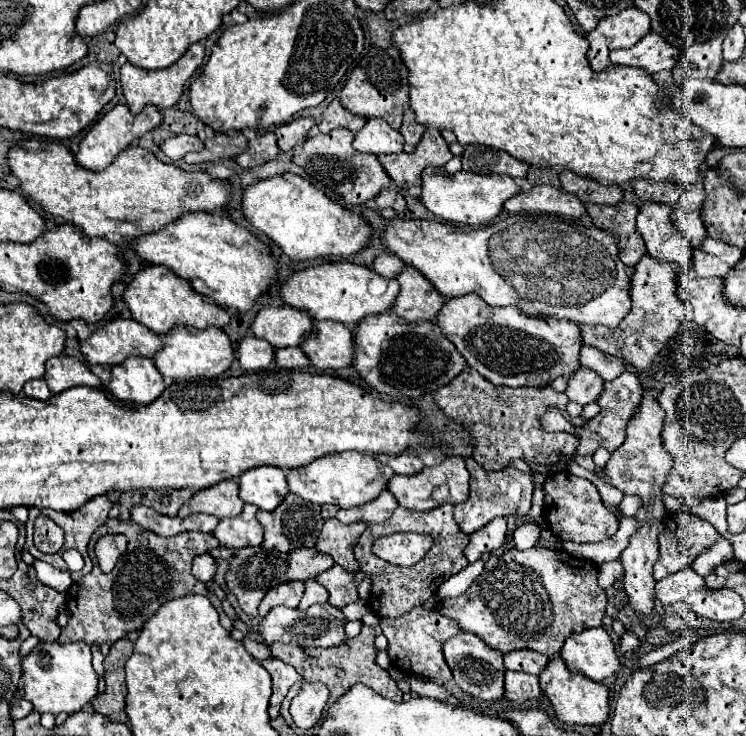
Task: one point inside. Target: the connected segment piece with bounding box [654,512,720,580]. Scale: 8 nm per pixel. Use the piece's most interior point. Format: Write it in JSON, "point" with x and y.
{"point":[685,535]}

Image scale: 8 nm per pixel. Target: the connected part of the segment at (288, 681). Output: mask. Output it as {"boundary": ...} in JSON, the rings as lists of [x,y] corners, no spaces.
{"boundary":[[[266,658],[262,660],[262,666],[268,670],[268,674],[272,676],[272,696],[270,696],[270,706],[268,706],[268,716],[270,720],[278,718],[278,710],[280,710],[280,704],[284,700],[284,696],[288,694],[290,686],[300,682],[302,676],[290,666],[290,664],[284,664],[282,660],[276,660],[276,658]]]}

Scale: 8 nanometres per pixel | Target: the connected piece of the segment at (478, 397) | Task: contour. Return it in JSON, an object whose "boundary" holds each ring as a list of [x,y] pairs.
{"boundary":[[[464,368],[460,376],[456,376],[450,384],[436,390],[434,394],[436,404],[444,410],[446,416],[456,418],[464,424],[466,430],[470,430],[470,436],[474,440],[474,460],[486,468],[486,470],[504,470],[512,460],[524,460],[528,464],[556,464],[562,456],[572,456],[578,446],[578,438],[574,434],[566,432],[546,432],[540,426],[542,414],[548,412],[548,408],[558,408],[566,420],[570,420],[570,414],[566,412],[568,396],[556,392],[552,386],[544,388],[508,388],[508,386],[494,386],[492,382],[484,380],[476,370]]]}

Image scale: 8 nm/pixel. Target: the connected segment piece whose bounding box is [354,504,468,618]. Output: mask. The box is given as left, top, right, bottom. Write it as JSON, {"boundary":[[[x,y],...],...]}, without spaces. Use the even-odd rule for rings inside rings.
{"boundary":[[[444,504],[432,512],[412,512],[406,508],[396,508],[392,518],[388,518],[384,524],[370,524],[364,534],[360,536],[354,556],[360,564],[360,570],[372,580],[372,596],[370,596],[370,608],[376,616],[388,616],[398,618],[406,612],[410,612],[416,606],[422,606],[428,598],[432,598],[438,592],[438,586],[446,582],[450,576],[460,572],[464,566],[468,566],[468,560],[464,556],[464,548],[468,544],[468,534],[460,532],[458,524],[454,522],[454,506]],[[396,532],[416,532],[416,534],[428,534],[434,538],[432,550],[426,552],[426,556],[410,566],[394,566],[382,558],[378,558],[372,552],[372,542],[380,536],[396,534]]]}

